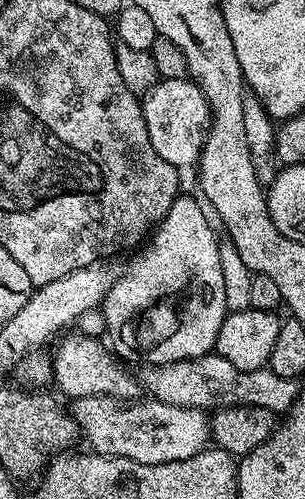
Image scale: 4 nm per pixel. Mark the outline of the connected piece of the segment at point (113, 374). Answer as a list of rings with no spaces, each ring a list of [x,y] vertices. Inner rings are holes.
[[[78,330],[70,331],[56,341],[57,349],[51,352],[52,383],[57,384],[56,391],[62,397],[69,396],[70,401],[84,396],[106,396],[122,402],[136,402],[142,399],[143,385],[140,379],[134,373],[132,376],[128,372],[130,369],[106,345],[105,349],[100,343],[102,341],[98,337],[85,336]]]

